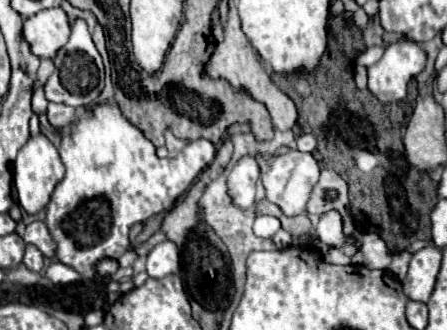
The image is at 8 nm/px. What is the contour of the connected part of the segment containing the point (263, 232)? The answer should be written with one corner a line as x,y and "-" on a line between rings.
259,215
253,225
255,235
263,237
263,239
271,239
279,229
281,229
281,221
277,217
269,217
269,215

